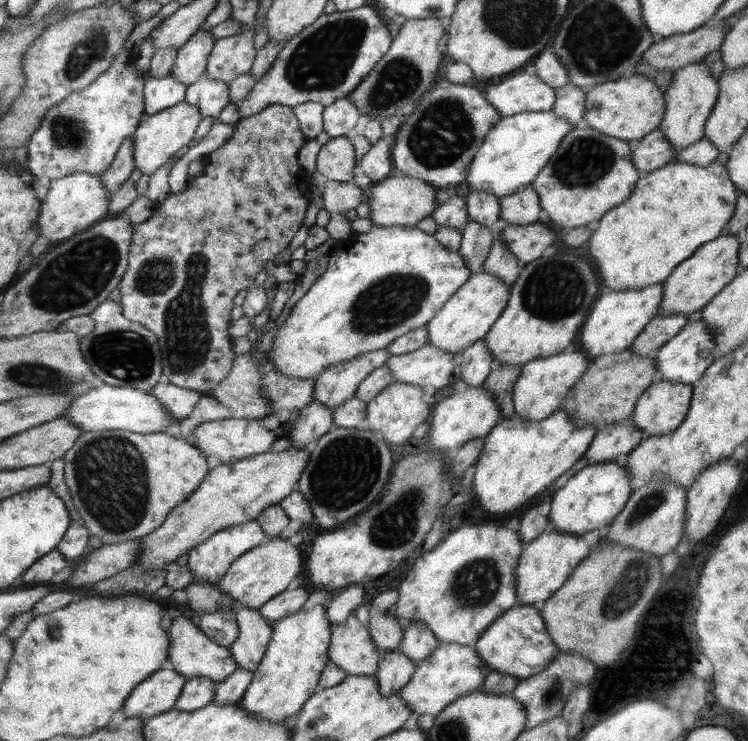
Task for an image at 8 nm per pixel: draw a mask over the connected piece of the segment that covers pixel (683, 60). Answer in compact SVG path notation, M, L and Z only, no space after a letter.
M723 21L708 23L703 27L692 30L689 34L671 35L661 42L653 43L641 57L640 68L636 67L636 73L654 76L656 70L672 70L677 71L692 63L698 63L706 58L706 56L714 51L720 50L720 46L724 43L726 34L730 32L730 24L724 24Z

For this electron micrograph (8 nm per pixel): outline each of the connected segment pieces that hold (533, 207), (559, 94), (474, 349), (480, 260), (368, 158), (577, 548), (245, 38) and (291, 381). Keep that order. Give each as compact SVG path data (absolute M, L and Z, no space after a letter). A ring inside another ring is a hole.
M527 184L522 190L499 198L499 218L510 224L524 226L531 222L537 222L540 218L542 207L538 193L531 184Z
M569 82L566 86L555 90L556 103L553 104L551 111L576 128L576 124L584 118L586 112L586 89Z
M481 338L460 354L460 378L467 386L480 386L494 369L495 363L491 352Z
M469 220L461 230L460 256L465 260L471 274L483 271L483 264L494 242L488 226Z
M386 135L371 145L358 164L358 170L375 182L387 178L392 172L392 141Z
M551 527L538 538L525 544L517 566L517 604L543 604L570 579L578 563L591 553L590 550L590 546L582 537L560 533L560 530Z
M243 30L237 35L218 39L208 58L206 77L232 82L234 77L248 73L257 54L254 48L255 30Z
M272 369L260 378L263 396L270 399L269 408L276 415L281 410L301 410L313 401L316 378L300 380Z

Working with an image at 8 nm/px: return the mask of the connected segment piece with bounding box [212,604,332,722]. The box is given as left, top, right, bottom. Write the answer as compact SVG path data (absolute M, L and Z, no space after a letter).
M323 604L315 605L308 611L301 609L292 616L277 620L271 625L273 633L270 643L258 668L250 672L238 666L216 685L212 701L216 704L239 702L247 712L272 722L281 722L297 714L319 689L320 675L329 661L331 626Z

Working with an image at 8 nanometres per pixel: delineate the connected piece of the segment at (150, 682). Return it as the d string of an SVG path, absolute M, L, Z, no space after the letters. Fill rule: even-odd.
M165 666L144 679L126 697L122 712L145 719L174 709L187 678Z

